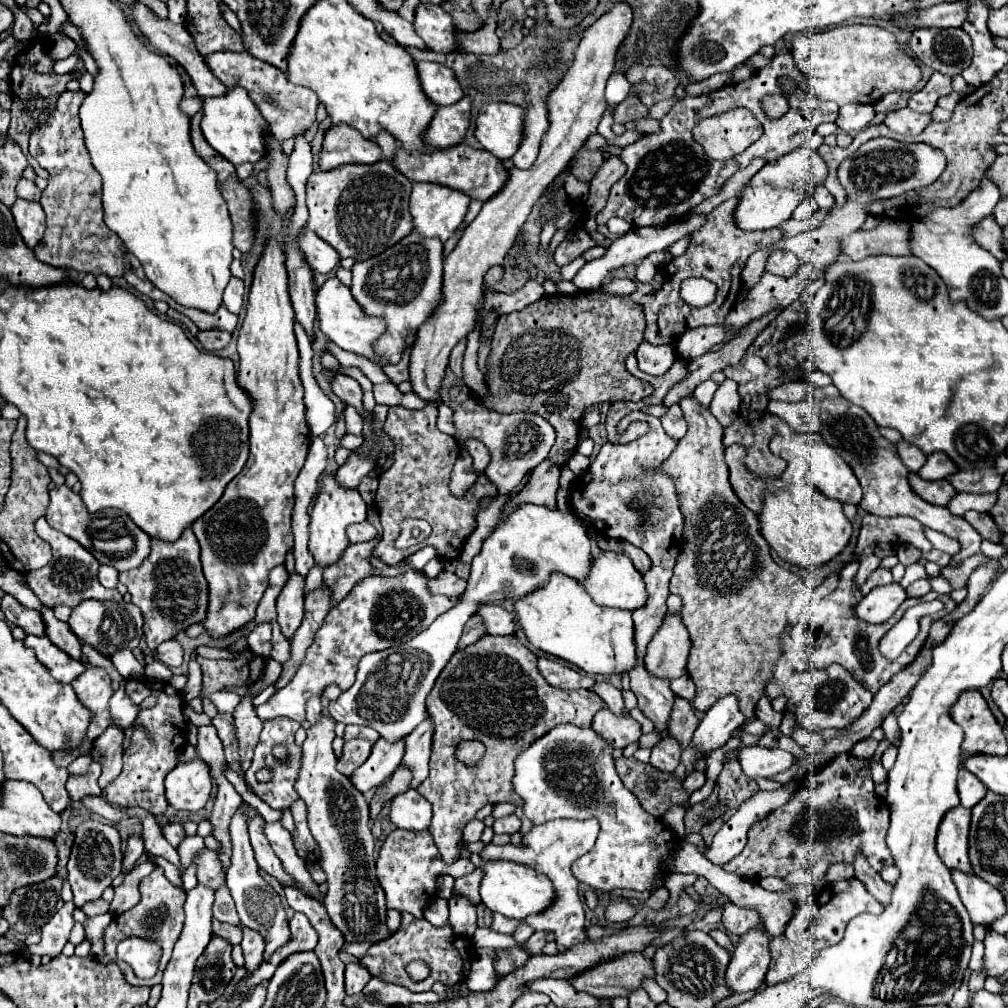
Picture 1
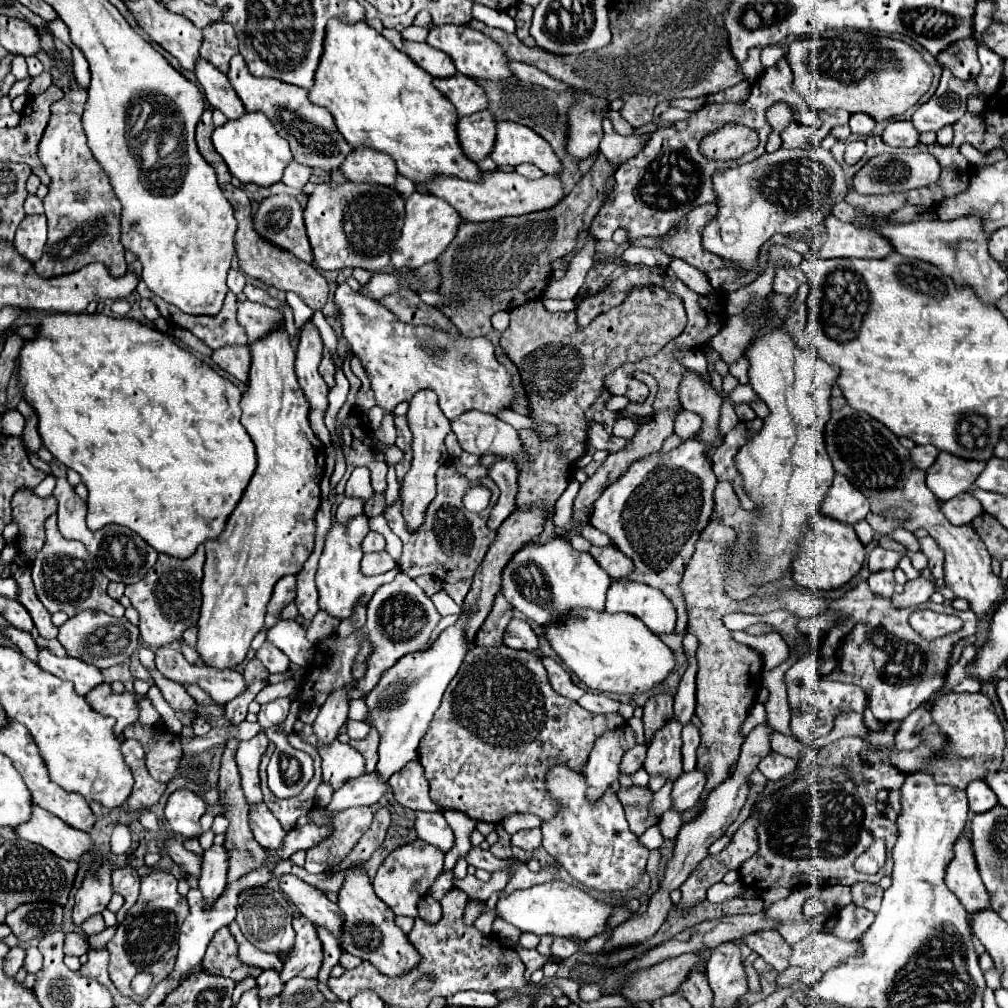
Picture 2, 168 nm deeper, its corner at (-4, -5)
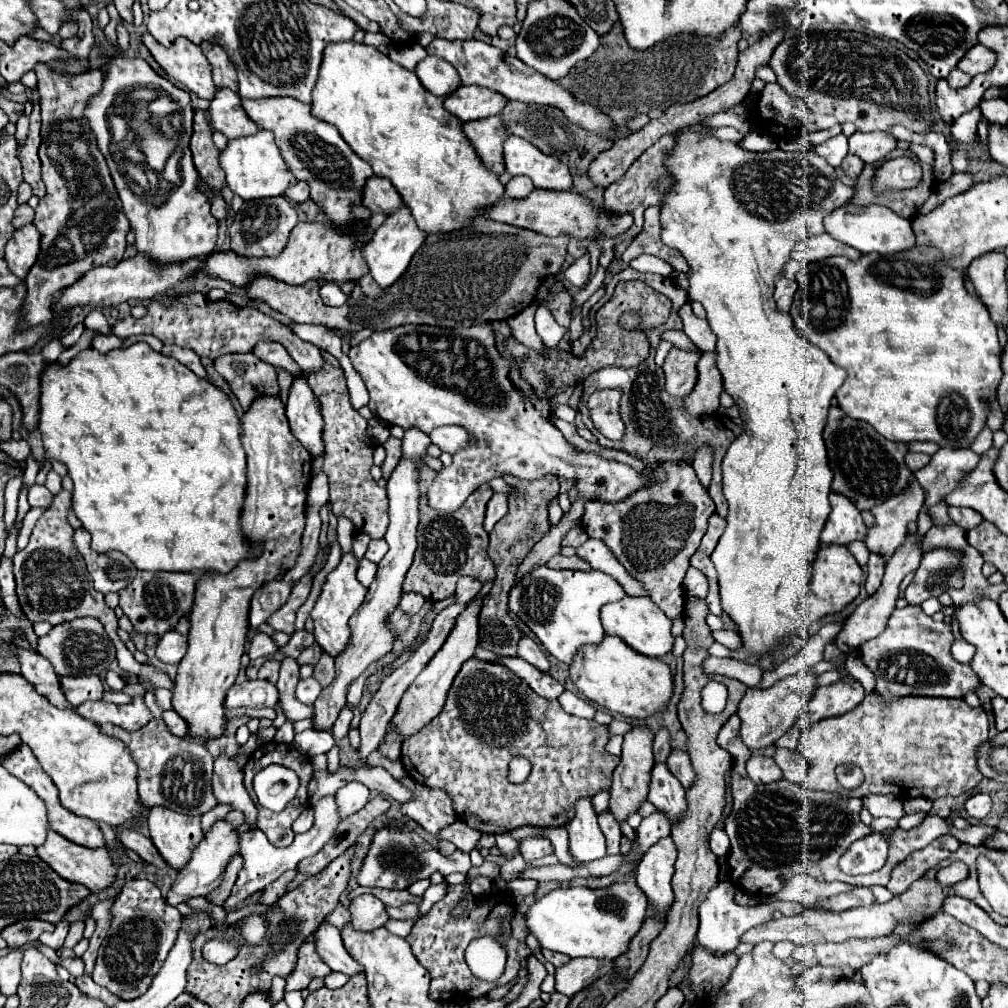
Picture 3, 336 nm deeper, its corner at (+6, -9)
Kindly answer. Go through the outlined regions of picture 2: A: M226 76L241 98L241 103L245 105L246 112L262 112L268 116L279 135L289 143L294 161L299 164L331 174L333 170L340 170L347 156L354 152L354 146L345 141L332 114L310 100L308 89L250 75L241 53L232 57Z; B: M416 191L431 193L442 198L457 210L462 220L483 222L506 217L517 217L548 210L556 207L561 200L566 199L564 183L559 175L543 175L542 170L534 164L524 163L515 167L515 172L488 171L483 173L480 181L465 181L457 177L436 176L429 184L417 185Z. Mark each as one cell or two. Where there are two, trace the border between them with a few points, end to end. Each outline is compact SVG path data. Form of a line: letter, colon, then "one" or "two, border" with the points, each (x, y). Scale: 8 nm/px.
A: one
B: two, border (515, 172), (530, 178), (543, 176)

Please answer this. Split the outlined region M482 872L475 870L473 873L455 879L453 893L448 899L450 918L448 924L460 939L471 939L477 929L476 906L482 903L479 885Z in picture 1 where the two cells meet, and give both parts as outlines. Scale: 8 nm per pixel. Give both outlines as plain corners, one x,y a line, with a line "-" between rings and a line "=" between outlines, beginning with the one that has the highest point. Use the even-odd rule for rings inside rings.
475,870
473,873
463,875
455,879
455,884
453,886
453,893
460,896
465,896
466,899
472,900
473,905
478,906
482,903
479,893
479,885
482,879
482,872
480,870
=
451,894
448,899
450,918
448,924
460,939
471,939
477,929
476,905
465,896

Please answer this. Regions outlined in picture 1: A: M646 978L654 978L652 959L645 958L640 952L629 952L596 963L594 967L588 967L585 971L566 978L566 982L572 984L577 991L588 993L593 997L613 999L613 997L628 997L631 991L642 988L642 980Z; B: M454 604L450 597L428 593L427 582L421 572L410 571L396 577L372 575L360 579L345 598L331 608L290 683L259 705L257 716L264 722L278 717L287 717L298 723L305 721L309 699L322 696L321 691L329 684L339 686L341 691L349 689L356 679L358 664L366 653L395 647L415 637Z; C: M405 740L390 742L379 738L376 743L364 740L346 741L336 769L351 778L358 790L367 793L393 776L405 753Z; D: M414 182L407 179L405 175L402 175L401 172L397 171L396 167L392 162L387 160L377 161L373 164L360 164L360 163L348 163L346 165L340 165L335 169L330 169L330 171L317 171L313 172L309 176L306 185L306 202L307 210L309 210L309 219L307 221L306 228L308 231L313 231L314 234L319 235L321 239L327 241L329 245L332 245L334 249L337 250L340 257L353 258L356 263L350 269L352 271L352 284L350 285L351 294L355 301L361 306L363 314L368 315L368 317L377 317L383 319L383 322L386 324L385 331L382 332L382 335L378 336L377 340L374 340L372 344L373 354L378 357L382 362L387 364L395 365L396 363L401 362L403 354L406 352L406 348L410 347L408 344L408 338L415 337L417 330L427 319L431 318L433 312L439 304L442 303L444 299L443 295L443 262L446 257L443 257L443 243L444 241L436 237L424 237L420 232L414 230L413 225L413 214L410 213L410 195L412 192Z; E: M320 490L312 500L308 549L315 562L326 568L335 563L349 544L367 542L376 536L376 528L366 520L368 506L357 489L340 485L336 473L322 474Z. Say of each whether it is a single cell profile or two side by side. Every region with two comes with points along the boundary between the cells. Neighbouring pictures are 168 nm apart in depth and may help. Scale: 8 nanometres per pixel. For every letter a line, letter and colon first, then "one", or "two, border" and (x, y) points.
A: one
B: one
C: two, border (373, 744), (368, 757), (350, 777)
D: two, border (413, 230), (378, 254), (356, 262)
E: two, border (365, 520), (352, 522), (345, 529), (349, 543)

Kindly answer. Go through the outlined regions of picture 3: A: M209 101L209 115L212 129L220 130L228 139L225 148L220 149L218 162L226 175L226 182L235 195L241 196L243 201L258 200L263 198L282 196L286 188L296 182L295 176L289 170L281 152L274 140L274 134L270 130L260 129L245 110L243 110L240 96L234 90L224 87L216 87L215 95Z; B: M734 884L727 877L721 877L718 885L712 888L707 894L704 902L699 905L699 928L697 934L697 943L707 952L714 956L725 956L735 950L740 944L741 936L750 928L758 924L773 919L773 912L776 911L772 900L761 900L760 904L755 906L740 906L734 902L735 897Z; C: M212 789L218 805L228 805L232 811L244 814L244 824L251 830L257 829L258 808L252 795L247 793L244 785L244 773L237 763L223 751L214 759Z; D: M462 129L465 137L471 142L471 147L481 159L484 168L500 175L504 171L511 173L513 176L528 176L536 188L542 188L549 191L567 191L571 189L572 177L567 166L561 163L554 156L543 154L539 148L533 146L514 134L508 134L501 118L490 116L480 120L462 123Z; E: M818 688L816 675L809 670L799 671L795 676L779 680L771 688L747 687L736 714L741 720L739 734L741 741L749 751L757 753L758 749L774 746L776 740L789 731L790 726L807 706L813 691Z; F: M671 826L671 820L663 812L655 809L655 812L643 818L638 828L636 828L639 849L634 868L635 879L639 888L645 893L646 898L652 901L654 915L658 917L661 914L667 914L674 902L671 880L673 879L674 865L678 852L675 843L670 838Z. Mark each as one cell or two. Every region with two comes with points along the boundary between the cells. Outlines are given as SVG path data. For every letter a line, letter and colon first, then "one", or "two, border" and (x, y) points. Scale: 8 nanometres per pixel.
A: two, border (260, 129), (248, 135), (240, 135), (228, 139)
B: one
C: one
D: two, border (508, 134), (502, 144), (502, 162), (505, 170)
E: one
F: two, border (669, 836), (663, 836), (658, 839), (644, 852), (641, 859), (636, 862)

